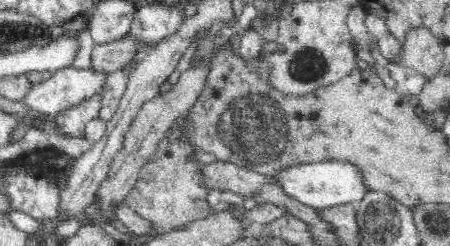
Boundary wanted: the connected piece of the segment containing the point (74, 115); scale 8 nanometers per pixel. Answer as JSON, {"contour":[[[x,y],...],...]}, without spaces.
{"contour":[[[94,96],[56,114],[52,118],[56,135],[65,138],[84,136],[86,123],[99,116],[101,98],[102,96]]]}

